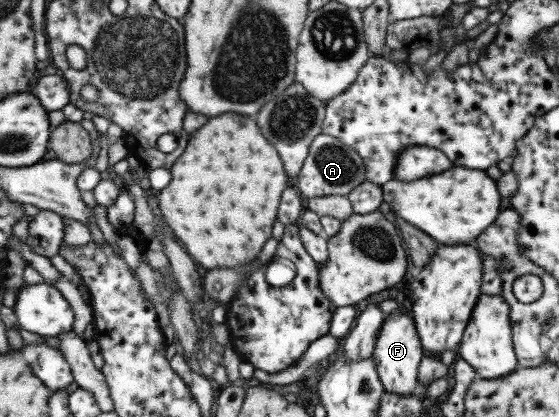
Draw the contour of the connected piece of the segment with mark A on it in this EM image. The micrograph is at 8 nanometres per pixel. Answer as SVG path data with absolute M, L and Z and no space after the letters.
M320 134L312 143L311 153L300 173L300 179L295 185L303 198L328 197L340 194L350 195L358 186L367 181L367 166L360 154L354 148L346 146L330 134Z

